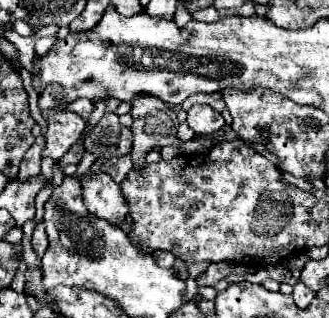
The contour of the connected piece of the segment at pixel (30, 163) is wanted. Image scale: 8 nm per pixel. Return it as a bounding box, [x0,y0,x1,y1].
[19,137,45,179]

